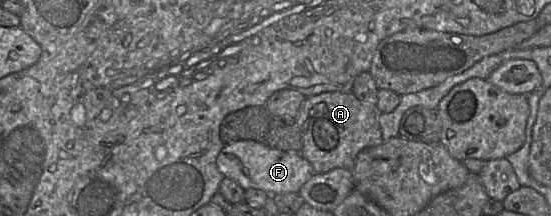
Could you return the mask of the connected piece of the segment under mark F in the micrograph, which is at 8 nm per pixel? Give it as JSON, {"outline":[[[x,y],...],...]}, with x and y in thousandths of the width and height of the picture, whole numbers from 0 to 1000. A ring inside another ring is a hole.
{"outline":[[[436,648],[412,662],[392,741],[396,787],[425,833],[443,880],[477,880],[486,903],[539,894],[572,801],[568,769],[544,704],[512,699],[461,648]]]}

